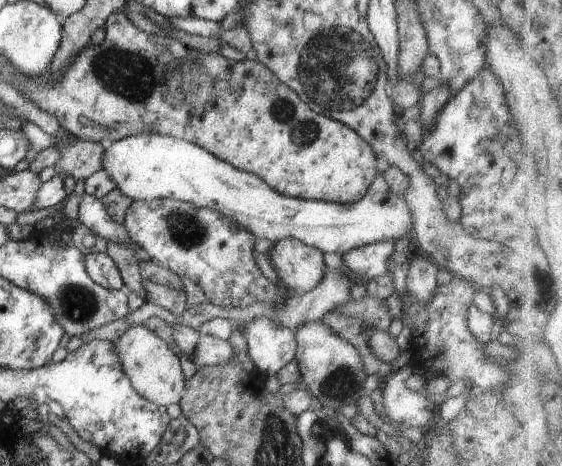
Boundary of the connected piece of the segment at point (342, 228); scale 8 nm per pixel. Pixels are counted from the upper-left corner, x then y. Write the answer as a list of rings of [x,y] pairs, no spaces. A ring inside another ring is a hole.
[[[135,134],[135,136],[128,136],[110,145],[105,145],[102,164],[103,169],[107,171],[117,188],[134,201],[173,199],[188,202],[197,208],[213,210],[225,218],[231,218],[258,239],[271,240],[274,243],[284,238],[294,238],[321,252],[331,252],[331,254],[335,252],[335,254],[344,255],[354,248],[377,244],[381,240],[397,242],[405,235],[412,234],[411,208],[405,202],[404,196],[397,196],[392,190],[389,190],[383,178],[385,164],[379,167],[377,178],[369,186],[365,196],[353,204],[307,200],[279,194],[262,178],[249,174],[249,172],[241,172],[241,169],[227,164],[224,160],[207,152],[205,148],[172,136],[161,136],[161,134]]]

